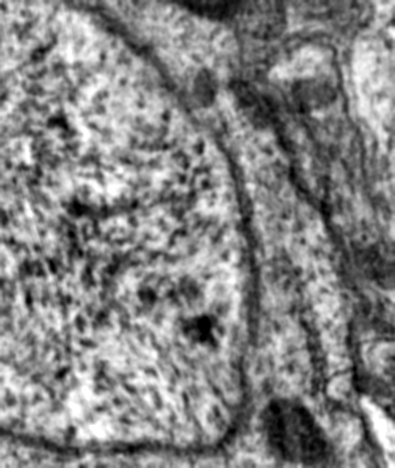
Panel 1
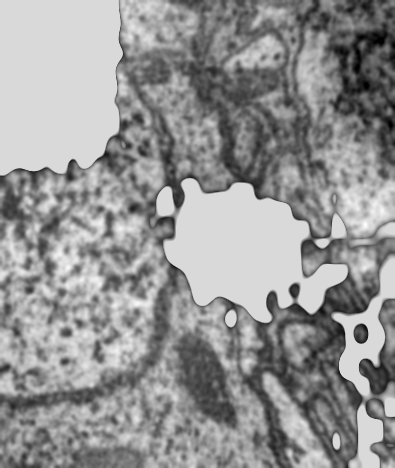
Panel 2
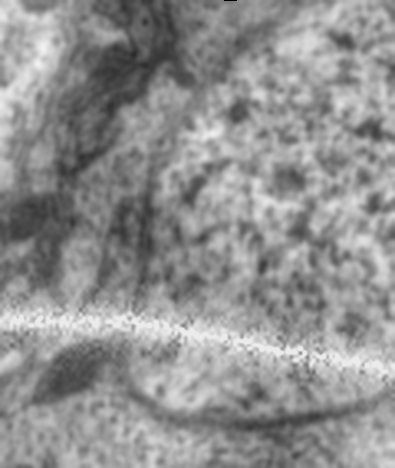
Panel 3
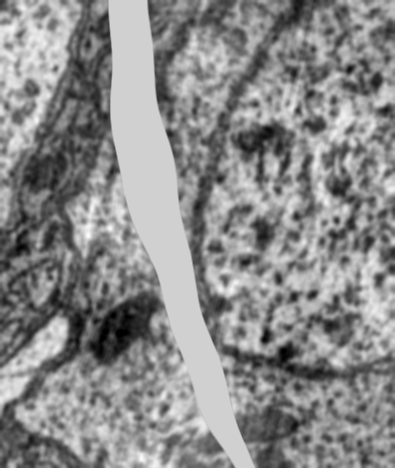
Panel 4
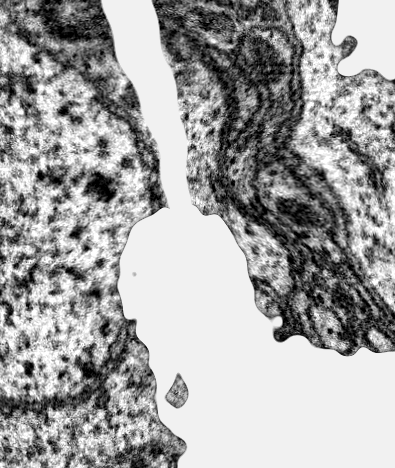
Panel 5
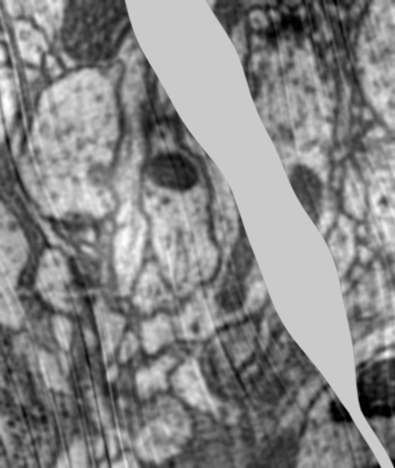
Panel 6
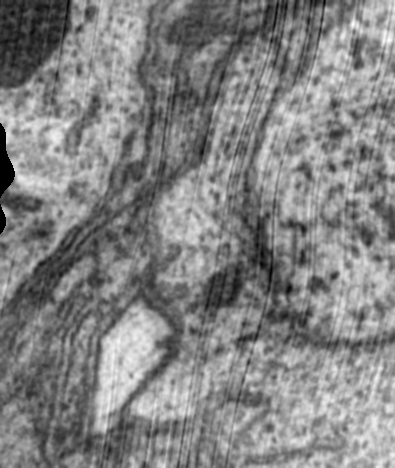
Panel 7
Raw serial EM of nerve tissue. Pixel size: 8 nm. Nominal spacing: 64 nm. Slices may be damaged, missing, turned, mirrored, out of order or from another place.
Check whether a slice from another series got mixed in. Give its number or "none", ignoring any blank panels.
6

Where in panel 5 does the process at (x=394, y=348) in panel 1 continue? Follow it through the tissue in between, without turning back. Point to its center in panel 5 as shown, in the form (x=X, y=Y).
(x=327, y=325)

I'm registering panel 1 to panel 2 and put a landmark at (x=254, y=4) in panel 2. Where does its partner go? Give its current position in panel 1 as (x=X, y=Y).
(x=283, y=16)

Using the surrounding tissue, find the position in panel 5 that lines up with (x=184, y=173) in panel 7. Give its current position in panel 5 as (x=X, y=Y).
(x=228, y=208)

